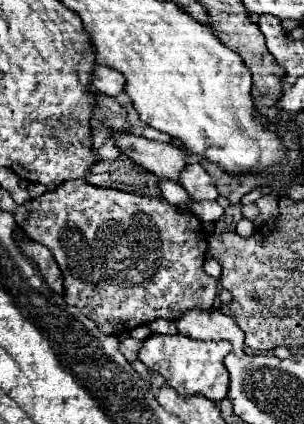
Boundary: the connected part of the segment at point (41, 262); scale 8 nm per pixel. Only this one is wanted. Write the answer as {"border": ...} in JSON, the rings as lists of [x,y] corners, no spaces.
{"border":[[[26,240],[26,242],[16,242],[16,244],[28,254],[28,258],[32,258],[32,260],[38,264],[38,268],[40,268],[46,284],[50,284],[50,288],[52,288],[54,292],[58,292],[60,296],[64,296],[62,274],[58,272],[58,264],[56,264],[52,252],[50,252],[46,246],[36,244],[36,242],[30,242],[30,240]]]}

